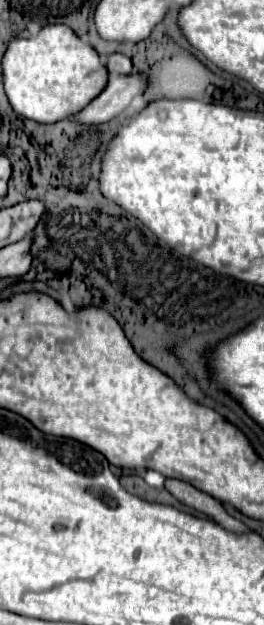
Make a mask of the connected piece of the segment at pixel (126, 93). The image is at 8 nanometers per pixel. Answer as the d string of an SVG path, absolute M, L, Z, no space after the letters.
M144 75L128 77L110 77L104 91L92 99L80 113L74 115L74 121L80 125L102 125L126 111L130 101L144 91Z

